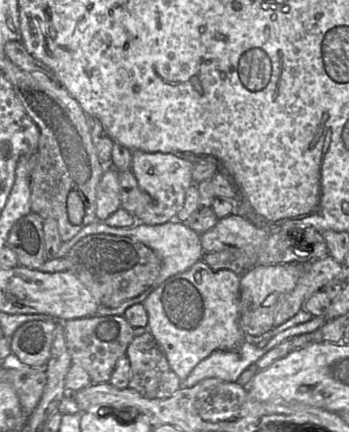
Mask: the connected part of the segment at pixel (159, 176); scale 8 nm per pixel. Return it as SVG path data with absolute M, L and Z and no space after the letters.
M132 151L131 171L139 187L151 197L151 203L138 216L137 222L152 226L175 220L184 205L187 190L194 184L192 179L193 167L192 162L172 154Z

